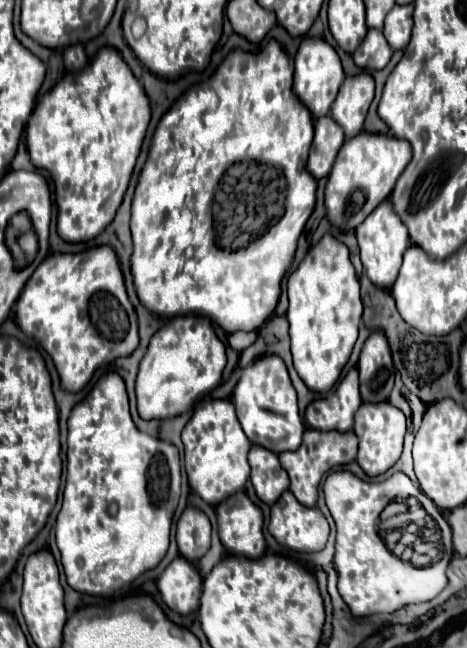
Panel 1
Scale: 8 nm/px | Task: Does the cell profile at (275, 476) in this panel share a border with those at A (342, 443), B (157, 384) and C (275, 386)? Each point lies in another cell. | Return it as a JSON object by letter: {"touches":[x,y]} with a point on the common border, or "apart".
{"A":{"touches":[285,471]},"B":"apart","C":{"touches":[265,448]}}

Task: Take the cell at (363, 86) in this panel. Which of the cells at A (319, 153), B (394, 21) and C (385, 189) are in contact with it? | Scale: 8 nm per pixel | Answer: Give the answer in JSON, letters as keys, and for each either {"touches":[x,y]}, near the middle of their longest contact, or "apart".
{"A":{"touches":[337,124]},"B":"apart","C":{"touches":[354,136]}}

